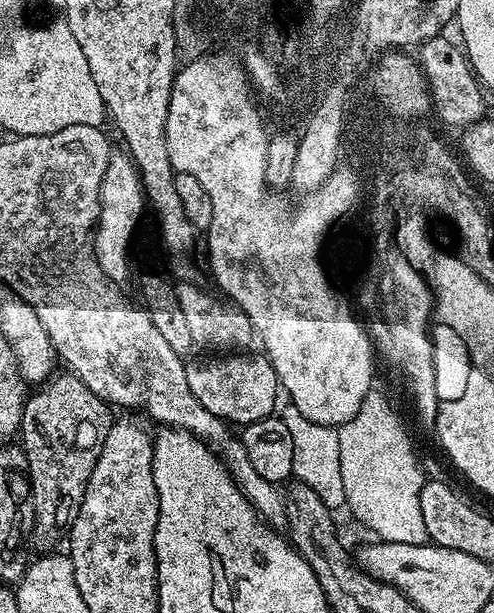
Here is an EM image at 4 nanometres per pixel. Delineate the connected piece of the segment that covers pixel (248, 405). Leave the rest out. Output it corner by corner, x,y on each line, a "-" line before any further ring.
206,354
203,360
191,359
186,364
188,390
196,394
196,402
231,426
245,426
271,415
280,397
278,375
270,359
264,354
246,355
250,354

